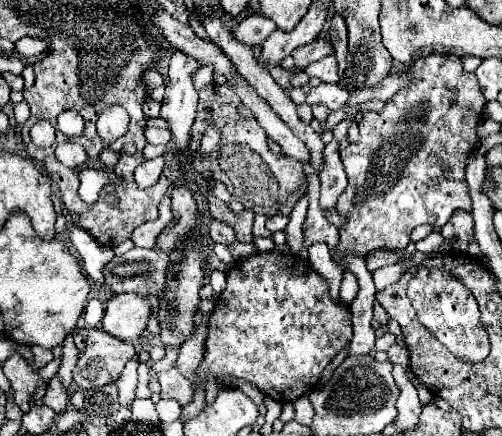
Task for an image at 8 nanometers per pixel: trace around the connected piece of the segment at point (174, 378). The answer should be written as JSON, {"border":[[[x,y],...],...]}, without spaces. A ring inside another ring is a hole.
{"border":[[[172,366],[166,372],[160,372],[158,374],[158,382],[162,386],[162,390],[160,390],[162,398],[174,398],[182,406],[186,406],[188,402],[194,400],[196,384],[192,380],[188,380],[186,376],[180,376],[180,372],[178,372],[176,366]]]}

